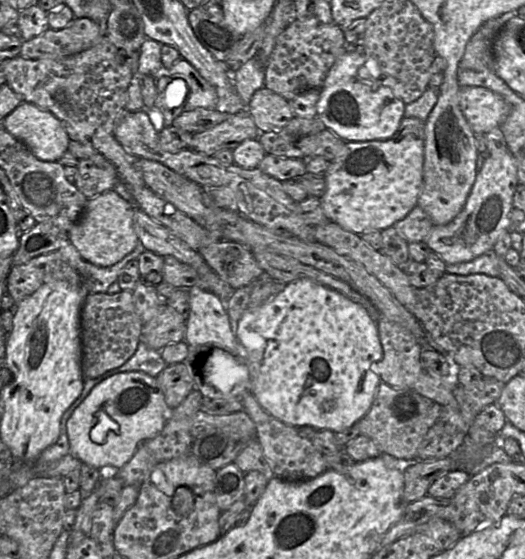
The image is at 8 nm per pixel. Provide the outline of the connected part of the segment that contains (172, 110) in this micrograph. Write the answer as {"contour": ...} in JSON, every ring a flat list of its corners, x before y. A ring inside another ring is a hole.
{"contour":[[162,75,156,79,156,88,154,107,161,115,161,126,167,127,184,111,188,86,183,79]]}

